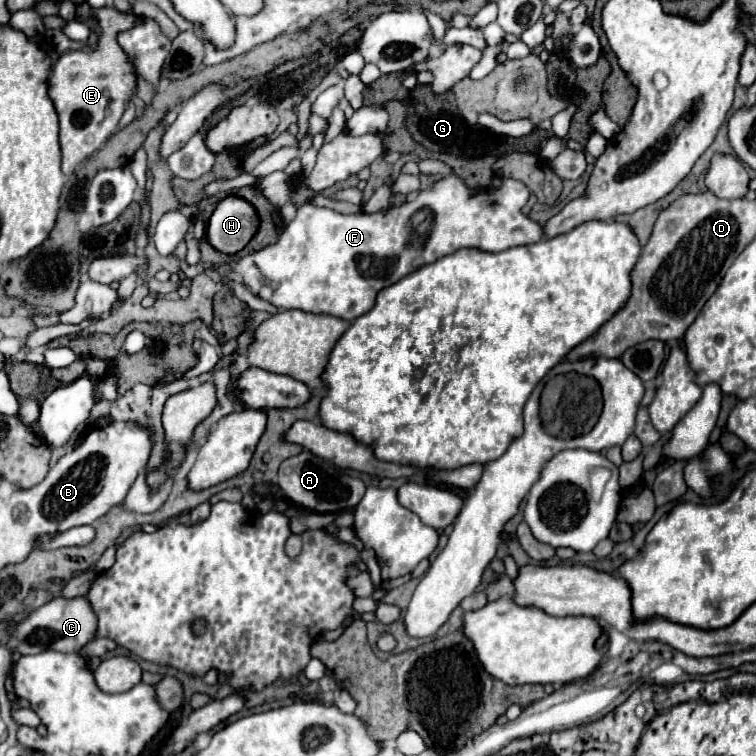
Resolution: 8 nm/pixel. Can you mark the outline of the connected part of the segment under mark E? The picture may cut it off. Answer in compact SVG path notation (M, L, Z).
M115 8L95 10L97 24L101 28L97 50L71 50L61 54L49 76L49 98L59 116L59 144L63 154L63 172L71 174L75 166L91 156L101 144L117 130L119 118L125 112L125 102L135 94L135 72L129 68L129 60L125 60L125 52L117 48L117 32L121 28L129 28L135 14L117 12Z

